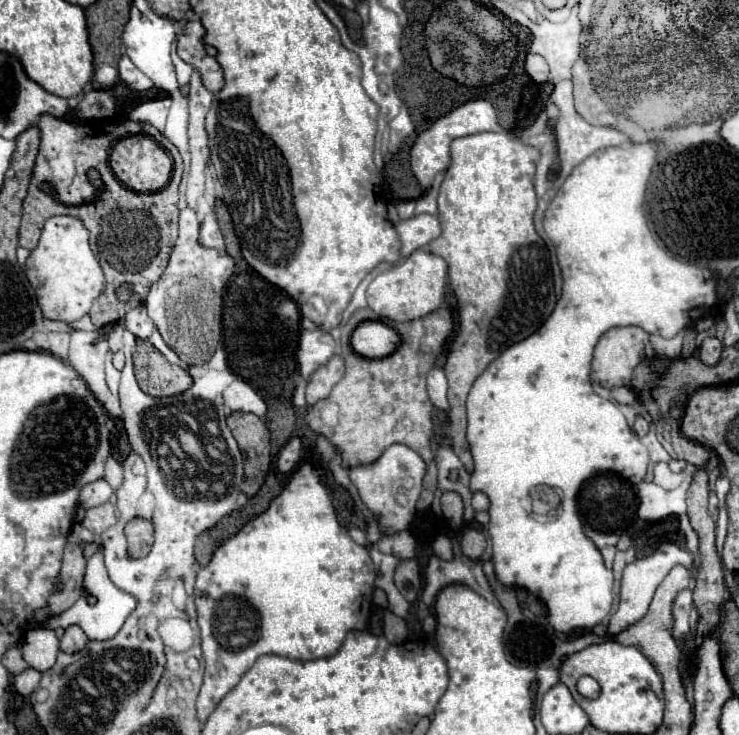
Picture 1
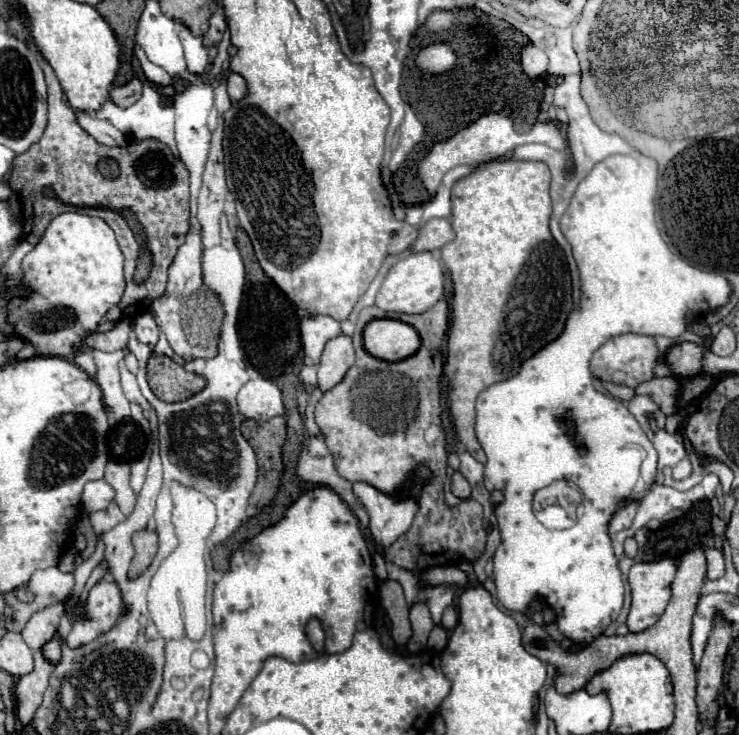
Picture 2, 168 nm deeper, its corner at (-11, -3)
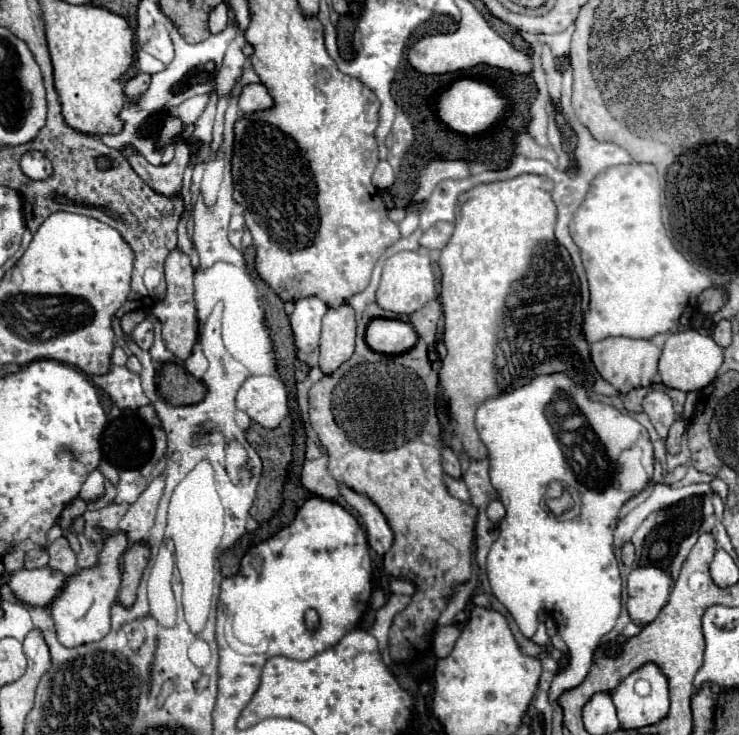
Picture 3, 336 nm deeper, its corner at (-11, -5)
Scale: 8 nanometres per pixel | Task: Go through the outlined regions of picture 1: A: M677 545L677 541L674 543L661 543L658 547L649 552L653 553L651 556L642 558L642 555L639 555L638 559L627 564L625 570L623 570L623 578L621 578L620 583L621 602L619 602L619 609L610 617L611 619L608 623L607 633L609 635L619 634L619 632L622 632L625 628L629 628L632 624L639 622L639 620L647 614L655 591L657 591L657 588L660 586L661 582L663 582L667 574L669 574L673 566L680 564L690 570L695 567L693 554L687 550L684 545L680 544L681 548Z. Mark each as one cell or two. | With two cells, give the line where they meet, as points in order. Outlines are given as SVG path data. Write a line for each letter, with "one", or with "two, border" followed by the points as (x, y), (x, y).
A: one

